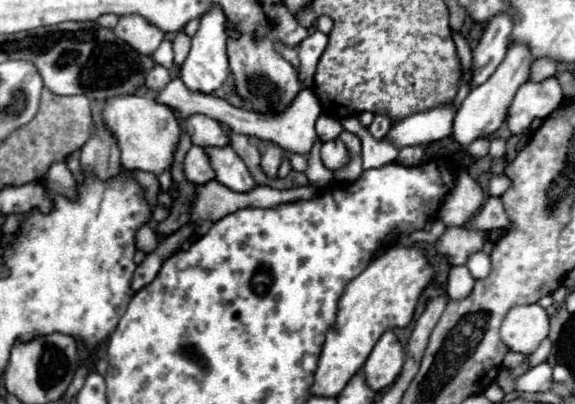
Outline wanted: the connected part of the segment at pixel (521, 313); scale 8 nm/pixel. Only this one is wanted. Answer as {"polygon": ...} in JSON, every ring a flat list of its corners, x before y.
{"polygon":[[537,303,513,307,501,325,501,341,509,347,509,351,523,355,531,355,547,333,549,315]]}

